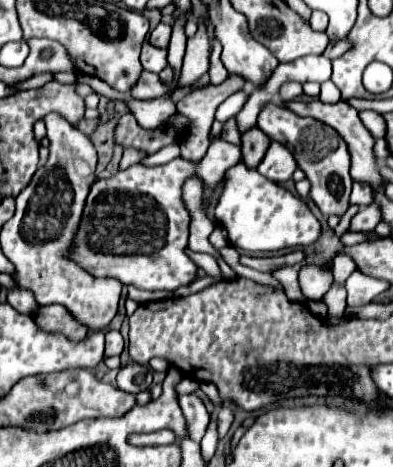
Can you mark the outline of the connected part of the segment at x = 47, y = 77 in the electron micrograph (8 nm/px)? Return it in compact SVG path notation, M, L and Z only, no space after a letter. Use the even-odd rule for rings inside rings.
M44 72L44 74L36 74L36 76L32 76L30 80L26 80L26 82L18 84L18 88L20 88L20 90L30 90L30 88L40 88L40 86L44 86L44 84L46 84L46 82L50 82L50 80L54 80L54 76L52 76L50 72Z

